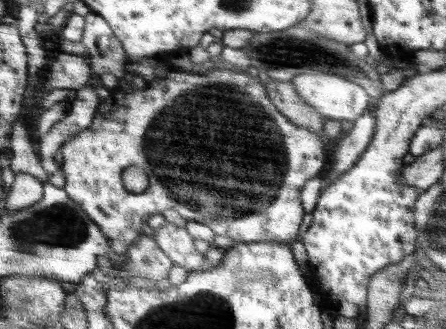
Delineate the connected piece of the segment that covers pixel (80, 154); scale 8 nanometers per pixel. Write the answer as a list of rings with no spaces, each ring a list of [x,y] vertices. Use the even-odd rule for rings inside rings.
[[[170,67],[161,76],[122,84],[119,88],[112,90],[111,95],[108,95],[108,98],[100,101],[96,106],[94,121],[90,126],[78,134],[74,134],[68,142],[62,144],[60,150],[63,156],[61,171],[66,179],[65,191],[69,194],[70,199],[73,199],[74,203],[78,203],[86,211],[86,215],[90,216],[90,219],[105,233],[106,239],[110,243],[110,250],[118,254],[125,253],[128,245],[132,245],[134,241],[140,239],[140,235],[143,234],[142,227],[148,223],[148,218],[151,215],[162,214],[168,209],[174,209],[184,219],[192,219],[192,221],[207,225],[216,235],[230,237],[232,241],[235,241],[235,244],[272,241],[272,243],[292,245],[296,241],[296,235],[298,235],[300,225],[304,221],[304,209],[300,203],[300,189],[304,187],[304,183],[308,179],[316,177],[322,171],[324,161],[326,161],[322,137],[307,128],[298,127],[297,124],[282,115],[273,100],[268,98],[265,84],[253,72],[236,74],[232,71],[210,69],[207,72],[194,74],[173,67]],[[130,166],[141,167],[148,175],[149,186],[142,193],[129,192],[122,184],[122,171]]]

